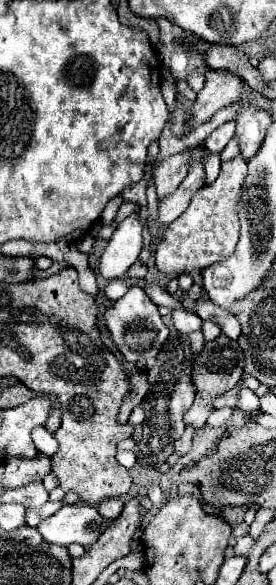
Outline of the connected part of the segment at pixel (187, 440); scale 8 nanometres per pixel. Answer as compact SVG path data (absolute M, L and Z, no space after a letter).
M186 427L186 431L184 431L184 435L174 443L174 453L178 453L180 457L190 449L190 445L192 445L192 439L194 439L194 435L196 435L196 431L192 429L192 427Z

